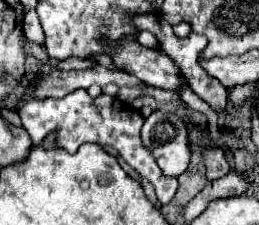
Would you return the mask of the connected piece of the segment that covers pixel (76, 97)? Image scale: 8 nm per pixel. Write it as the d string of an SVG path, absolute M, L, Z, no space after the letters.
M75 90L75 92L67 94L65 98L47 98L47 100L37 100L37 102L35 100L25 102L19 110L19 116L23 120L23 128L31 136L33 146L41 146L45 136L49 136L49 134L55 134L55 144L69 154L77 152L77 148L87 142L113 146L131 168L135 168L143 178L147 178L155 186L157 200L163 206L177 192L177 178L165 176L161 172L161 168L157 166L153 154L141 142L141 126L145 122L141 112L113 96L101 94L97 98L91 98L85 90Z

